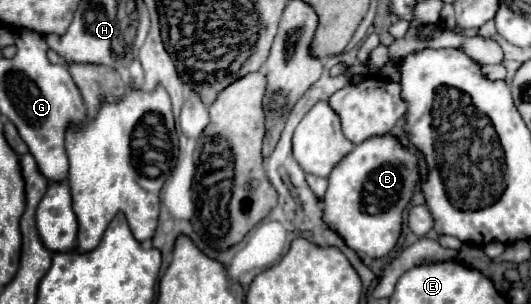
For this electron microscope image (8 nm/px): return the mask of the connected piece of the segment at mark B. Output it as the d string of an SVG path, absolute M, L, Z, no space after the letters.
M392 134L372 136L354 146L354 150L332 170L328 182L326 196L322 198L328 226L334 228L354 252L372 258L386 256L396 246L402 212L410 204L414 188L420 184L418 156L406 150Z

